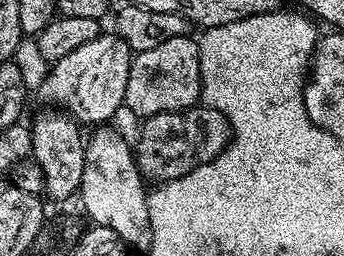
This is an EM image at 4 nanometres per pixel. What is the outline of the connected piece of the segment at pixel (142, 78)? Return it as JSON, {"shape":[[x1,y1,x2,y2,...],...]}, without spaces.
{"shape":[[176,36,132,57,124,107,130,108,138,118,148,118,160,112,184,112,186,108,192,108,200,101,197,99,201,96,201,88,203,89,203,65,198,41,189,36]]}

